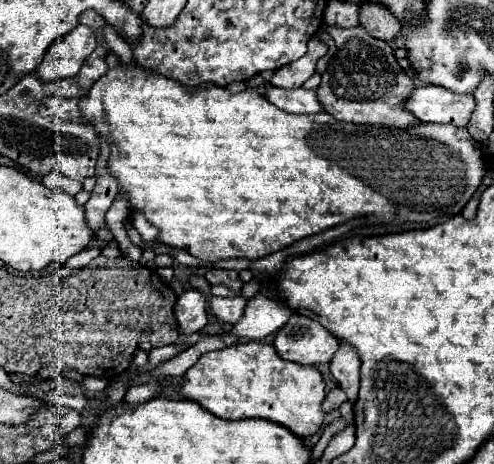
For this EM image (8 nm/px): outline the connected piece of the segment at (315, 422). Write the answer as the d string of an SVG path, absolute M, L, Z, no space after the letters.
M240 342L222 350L212 350L206 352L198 358L198 362L188 368L188 372L182 376L180 386L176 392L184 400L192 400L212 412L214 416L228 418L228 420L242 420L242 418L266 418L276 424L282 424L290 428L296 436L308 438L312 436L324 422L324 412L320 410L320 404L324 400L324 380L318 368L314 366L302 366L294 362L286 362L284 358L278 356L276 348L266 342Z

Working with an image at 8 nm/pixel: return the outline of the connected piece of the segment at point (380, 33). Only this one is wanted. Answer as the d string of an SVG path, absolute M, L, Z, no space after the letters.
M364 2L360 8L360 24L368 30L370 36L392 42L400 32L400 22L390 14L388 8L372 2Z

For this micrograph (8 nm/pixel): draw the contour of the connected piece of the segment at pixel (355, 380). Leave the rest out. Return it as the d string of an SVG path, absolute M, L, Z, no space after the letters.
M340 344L340 350L330 362L330 372L336 378L338 386L346 392L348 402L354 404L360 386L360 358L350 344Z

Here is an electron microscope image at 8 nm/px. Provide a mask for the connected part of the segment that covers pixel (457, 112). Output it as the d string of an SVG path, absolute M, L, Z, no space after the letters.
M420 86L408 96L406 108L424 124L436 122L466 128L476 110L476 98L472 94L456 94L442 86Z

